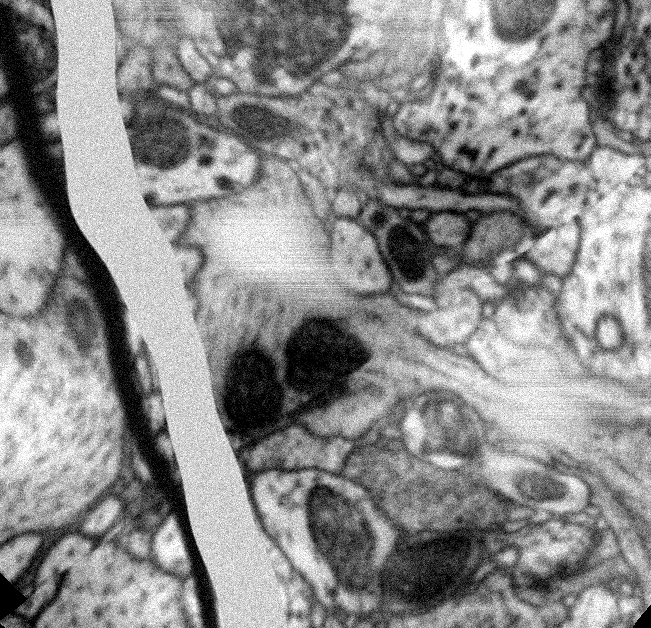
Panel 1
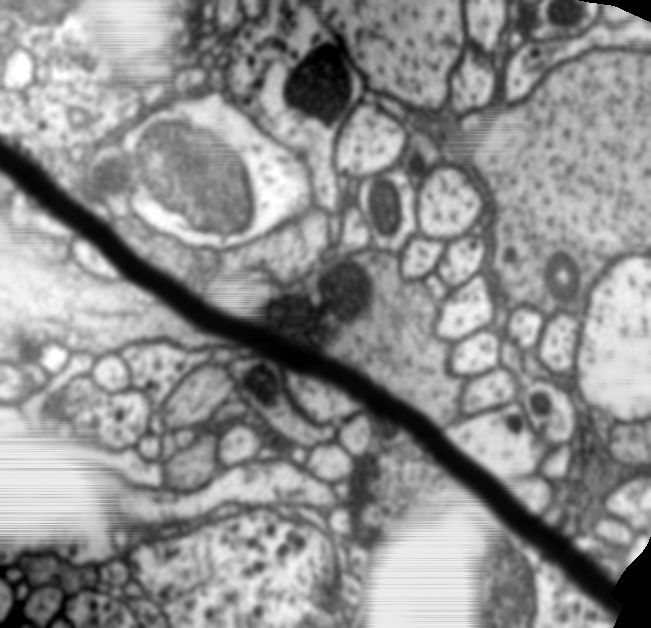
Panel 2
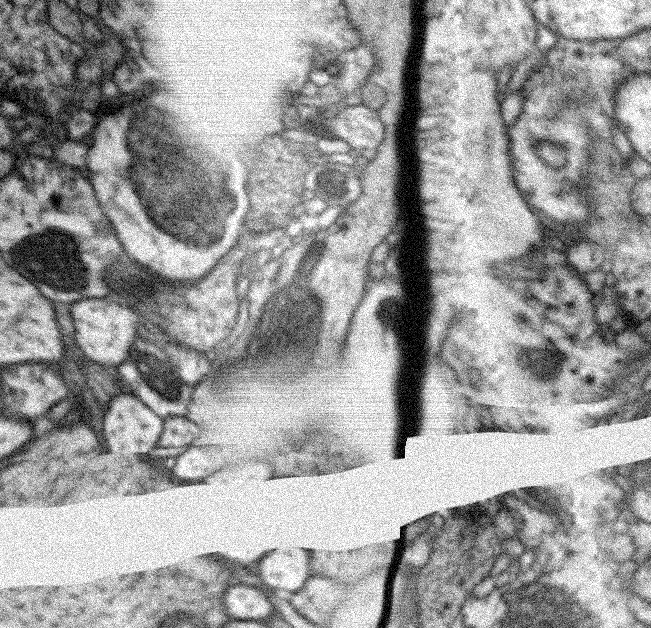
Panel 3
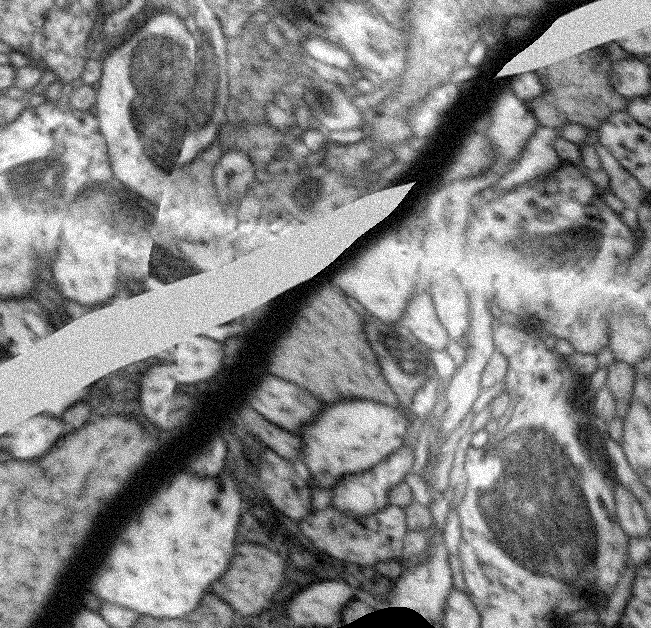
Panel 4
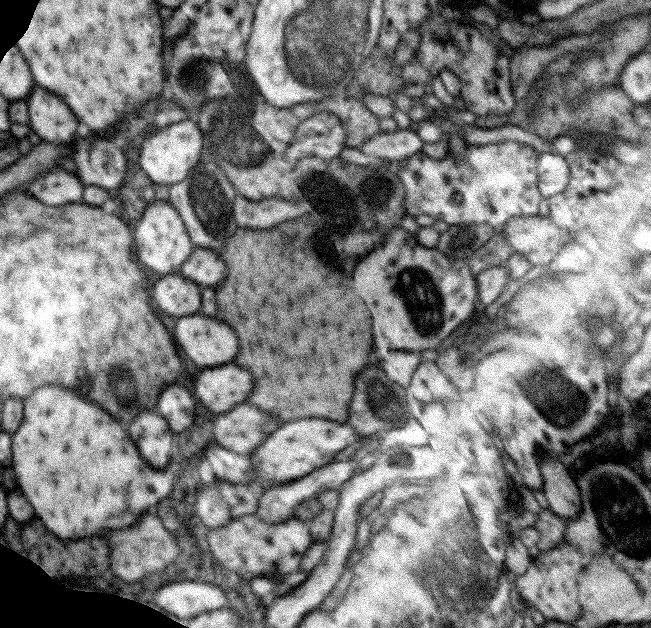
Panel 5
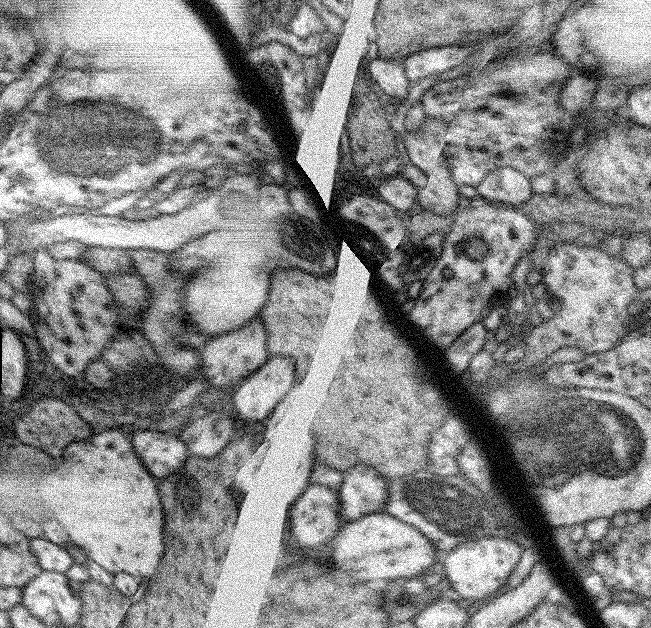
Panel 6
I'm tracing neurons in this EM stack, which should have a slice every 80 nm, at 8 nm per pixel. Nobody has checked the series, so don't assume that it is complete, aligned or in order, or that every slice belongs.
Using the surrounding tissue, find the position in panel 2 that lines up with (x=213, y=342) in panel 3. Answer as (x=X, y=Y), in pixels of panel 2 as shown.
(x=314, y=253)

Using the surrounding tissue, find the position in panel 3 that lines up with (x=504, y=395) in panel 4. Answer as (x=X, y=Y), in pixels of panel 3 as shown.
(x=514, y=556)

